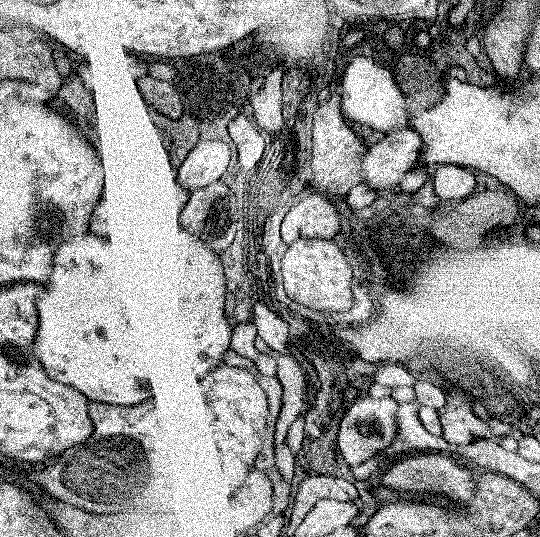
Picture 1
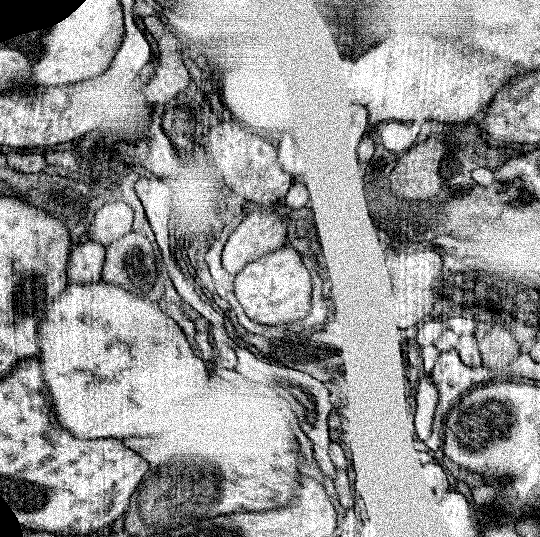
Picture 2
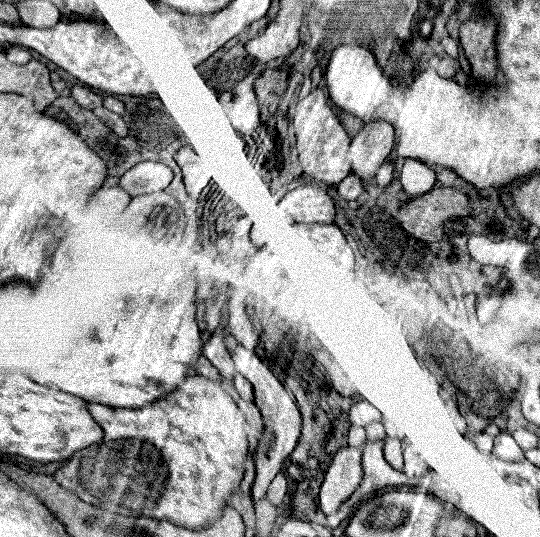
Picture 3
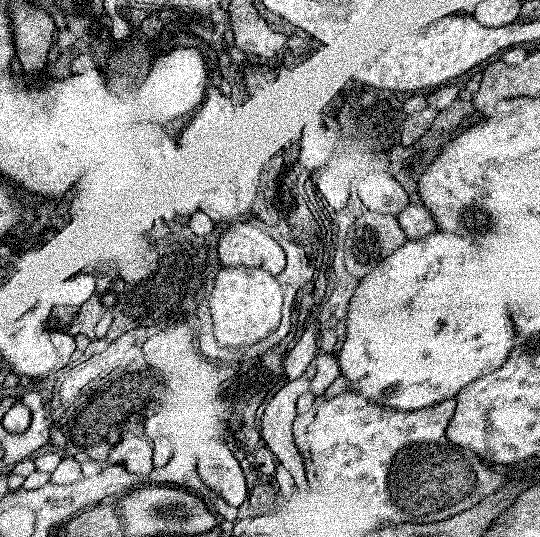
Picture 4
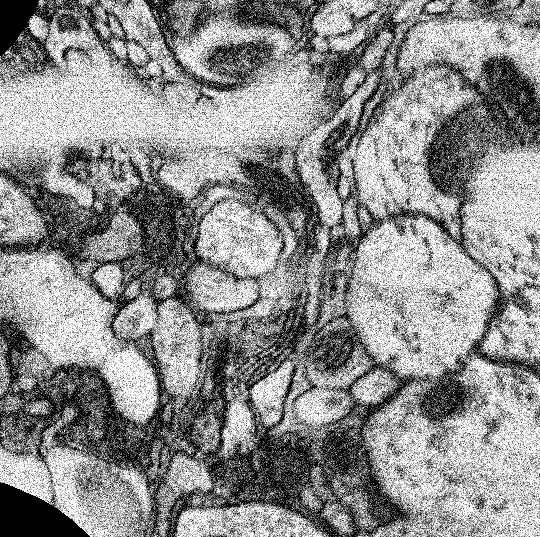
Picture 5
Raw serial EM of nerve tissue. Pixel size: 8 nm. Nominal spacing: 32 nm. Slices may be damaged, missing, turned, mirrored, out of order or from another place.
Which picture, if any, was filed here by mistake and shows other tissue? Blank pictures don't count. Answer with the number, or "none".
none

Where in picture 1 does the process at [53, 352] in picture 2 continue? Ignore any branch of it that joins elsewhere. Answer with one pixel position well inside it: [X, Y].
[112, 321]

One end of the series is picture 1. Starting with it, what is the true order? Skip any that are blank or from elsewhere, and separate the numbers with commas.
1, 4, 3, 5, 2

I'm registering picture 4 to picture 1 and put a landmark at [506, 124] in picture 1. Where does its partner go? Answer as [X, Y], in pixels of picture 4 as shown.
[52, 119]

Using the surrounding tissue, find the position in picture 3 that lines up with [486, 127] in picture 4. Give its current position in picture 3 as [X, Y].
[42, 119]

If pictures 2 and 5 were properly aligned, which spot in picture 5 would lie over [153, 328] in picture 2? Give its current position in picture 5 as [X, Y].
[367, 300]

